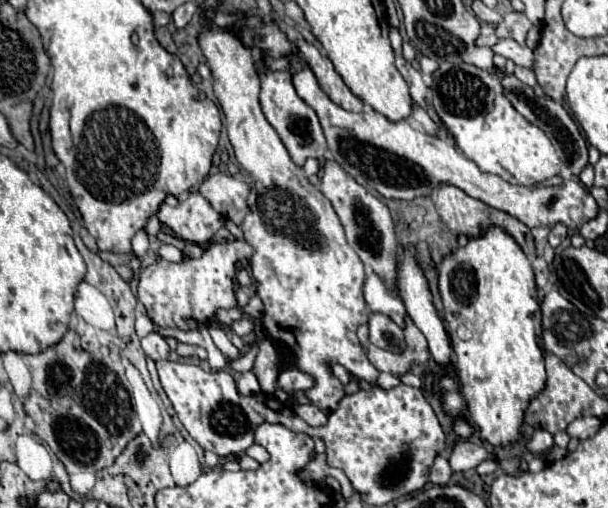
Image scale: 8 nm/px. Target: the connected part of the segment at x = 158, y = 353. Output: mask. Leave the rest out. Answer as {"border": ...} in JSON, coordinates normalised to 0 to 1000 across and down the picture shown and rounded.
{"border":[[[247,654],[240,665],[234,665],[234,685],[237,685],[240,701],[250,705],[253,713],[280,705],[280,685],[276,685],[273,669],[266,661],[260,661],[257,654]]]}

